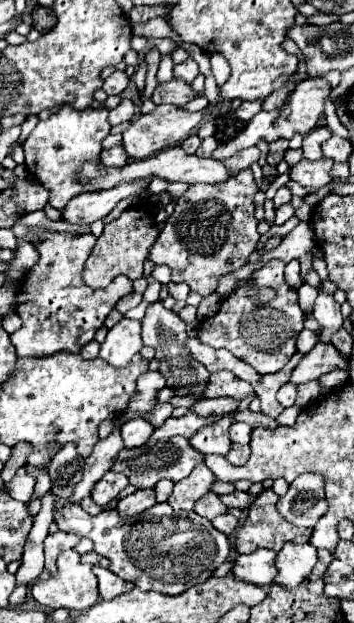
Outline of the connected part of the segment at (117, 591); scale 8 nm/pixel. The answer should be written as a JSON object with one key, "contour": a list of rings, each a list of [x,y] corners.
{"contour":[[[93,567],[93,573],[95,577],[99,579],[99,595],[101,599],[113,599],[113,597],[119,597],[127,591],[131,591],[135,585],[133,583],[127,583],[123,581],[121,577],[117,577],[115,573],[111,573],[109,569],[103,569],[103,567]]]}

